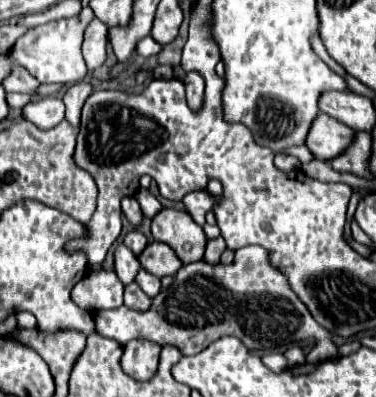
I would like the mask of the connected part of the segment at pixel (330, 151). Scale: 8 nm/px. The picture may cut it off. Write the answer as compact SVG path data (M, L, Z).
M319 114L307 136L307 148L313 152L315 158L329 162L343 154L353 144L353 140L355 130L347 128L343 122L327 114Z

